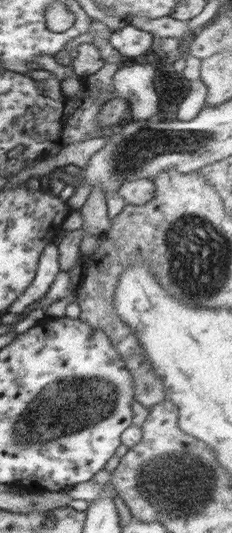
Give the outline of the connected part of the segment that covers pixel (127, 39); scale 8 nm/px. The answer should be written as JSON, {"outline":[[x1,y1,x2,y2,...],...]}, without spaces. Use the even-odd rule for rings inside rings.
{"outline":[[127,24,125,27,111,31,109,43,121,55,134,59,151,49,153,38,153,34]]}

